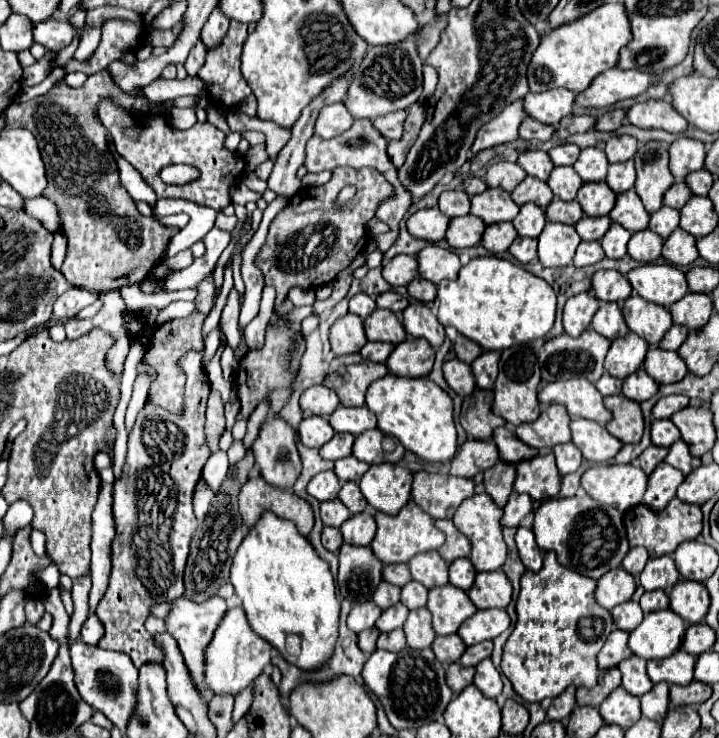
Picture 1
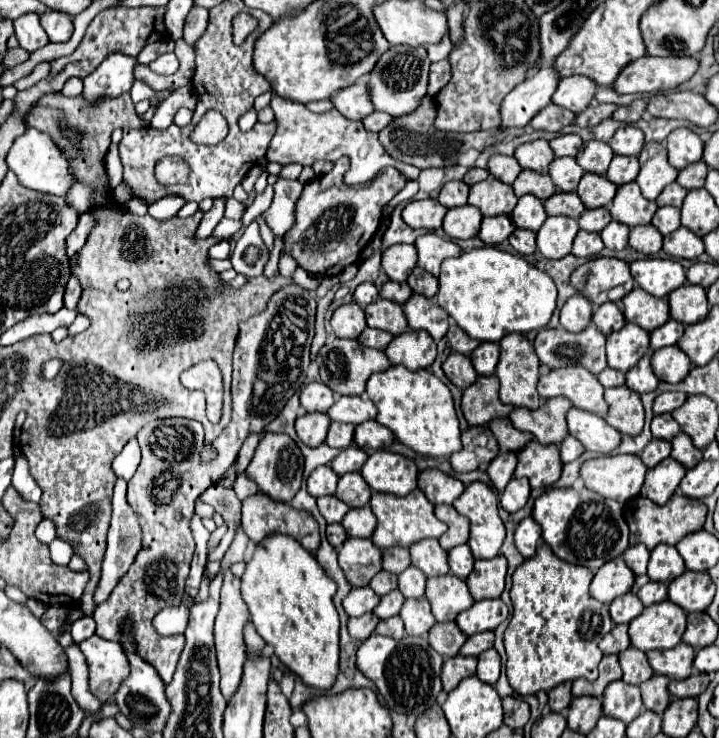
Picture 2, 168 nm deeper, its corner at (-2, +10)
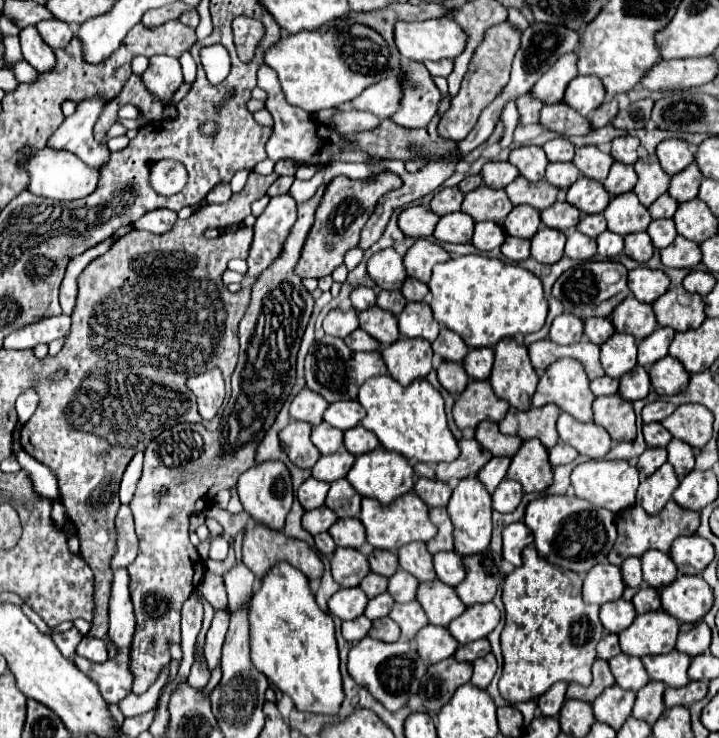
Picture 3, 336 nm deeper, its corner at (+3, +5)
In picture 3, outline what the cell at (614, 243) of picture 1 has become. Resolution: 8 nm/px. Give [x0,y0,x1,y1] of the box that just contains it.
[597,231,623,257]

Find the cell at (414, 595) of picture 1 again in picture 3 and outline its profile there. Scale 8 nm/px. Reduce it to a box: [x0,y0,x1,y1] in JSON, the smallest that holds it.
[387,571,419,603]

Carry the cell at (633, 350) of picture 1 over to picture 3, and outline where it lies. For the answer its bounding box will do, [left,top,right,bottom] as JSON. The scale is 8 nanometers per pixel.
[601,333,637,377]

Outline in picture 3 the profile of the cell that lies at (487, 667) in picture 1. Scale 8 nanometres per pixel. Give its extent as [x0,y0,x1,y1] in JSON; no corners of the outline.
[471,653,497,689]

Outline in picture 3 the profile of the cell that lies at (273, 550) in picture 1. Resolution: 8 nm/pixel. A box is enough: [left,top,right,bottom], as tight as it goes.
[249,563,343,715]

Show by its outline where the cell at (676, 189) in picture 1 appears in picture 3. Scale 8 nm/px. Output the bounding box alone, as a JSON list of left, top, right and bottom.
[649,193,679,219]

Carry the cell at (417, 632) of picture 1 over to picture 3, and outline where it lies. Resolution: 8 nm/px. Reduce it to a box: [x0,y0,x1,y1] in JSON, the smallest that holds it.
[389,601,429,641]

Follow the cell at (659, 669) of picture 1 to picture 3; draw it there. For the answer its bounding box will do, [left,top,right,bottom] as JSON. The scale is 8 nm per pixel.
[643,649,691,687]

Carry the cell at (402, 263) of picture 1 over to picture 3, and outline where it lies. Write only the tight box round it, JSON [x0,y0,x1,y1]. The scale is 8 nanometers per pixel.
[367,249,407,289]

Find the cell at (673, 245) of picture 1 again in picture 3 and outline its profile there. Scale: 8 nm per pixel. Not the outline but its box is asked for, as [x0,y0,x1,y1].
[661,235,701,269]

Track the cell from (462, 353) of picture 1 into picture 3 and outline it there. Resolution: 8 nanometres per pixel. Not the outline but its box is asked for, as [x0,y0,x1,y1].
[433,327,469,363]

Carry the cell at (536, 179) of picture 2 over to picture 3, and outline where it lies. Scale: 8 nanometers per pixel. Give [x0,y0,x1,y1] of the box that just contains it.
[507,177,557,211]

